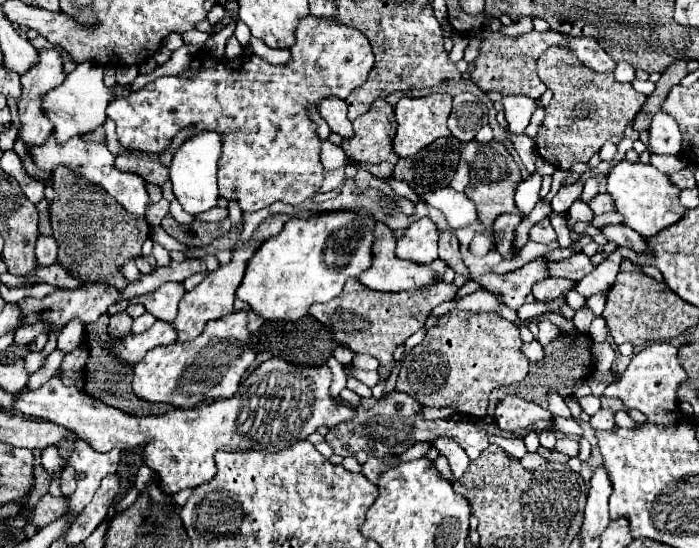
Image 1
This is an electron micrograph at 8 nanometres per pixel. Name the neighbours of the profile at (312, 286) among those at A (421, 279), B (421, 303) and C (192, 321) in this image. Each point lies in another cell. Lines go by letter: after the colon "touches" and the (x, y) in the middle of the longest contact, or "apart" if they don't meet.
A: touches (372, 250)
B: touches (333, 297)
C: touches (244, 272)

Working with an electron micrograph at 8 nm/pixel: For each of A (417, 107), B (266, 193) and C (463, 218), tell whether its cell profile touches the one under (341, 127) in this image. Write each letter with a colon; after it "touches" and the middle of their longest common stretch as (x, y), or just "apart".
A: apart
B: touches (329, 95)
C: apart

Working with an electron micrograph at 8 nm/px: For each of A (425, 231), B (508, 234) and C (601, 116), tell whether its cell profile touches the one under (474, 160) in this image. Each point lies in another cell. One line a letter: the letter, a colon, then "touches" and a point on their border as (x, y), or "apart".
A: apart
B: touches (501, 215)
C: apart

